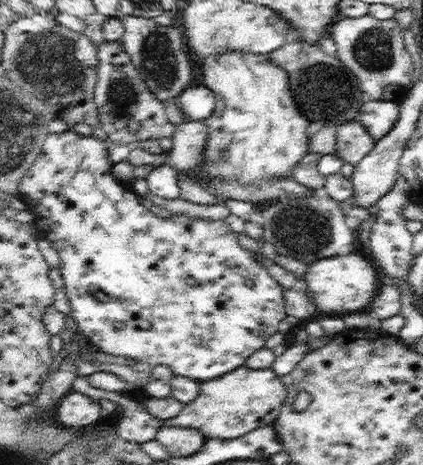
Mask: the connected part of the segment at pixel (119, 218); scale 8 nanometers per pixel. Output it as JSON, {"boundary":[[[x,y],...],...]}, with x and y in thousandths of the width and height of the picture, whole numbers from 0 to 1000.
{"boundary":[[[165,275],[149,288],[121,288],[109,301],[104,329],[50,391],[47,426],[40,434],[85,462],[80,484],[87,495],[142,546],[144,578],[151,585],[158,626],[175,660],[173,684],[187,710],[206,723],[229,753],[274,766],[307,768],[324,778],[348,778],[364,789],[392,783],[414,809],[442,809],[480,822],[530,811],[532,804],[567,794],[570,787],[584,783],[591,768],[626,748],[634,731],[652,714],[664,714],[664,697],[683,677],[676,649],[678,619],[667,615],[643,594],[643,585],[624,572],[619,563],[624,546],[617,542],[600,546],[572,529],[567,508],[551,495],[537,471],[501,475],[414,462],[402,469],[378,469],[336,439],[338,424],[324,419],[305,396],[288,391],[270,376],[270,361],[255,301],[236,301],[227,292],[201,292],[187,288],[175,275]]]}

